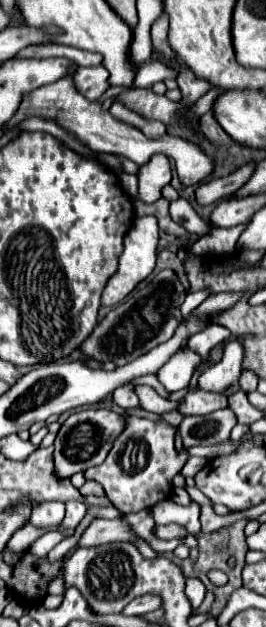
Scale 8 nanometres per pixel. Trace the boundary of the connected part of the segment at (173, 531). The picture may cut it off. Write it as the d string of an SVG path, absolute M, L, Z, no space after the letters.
M170 524L166 526L156 526L155 535L162 540L170 540L174 538L185 538L188 535L187 530L178 524Z

